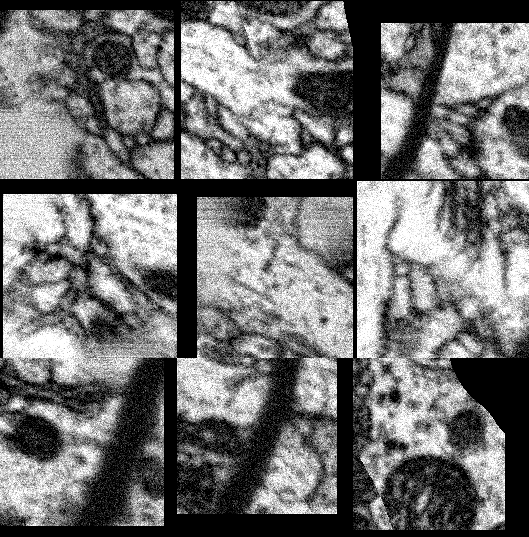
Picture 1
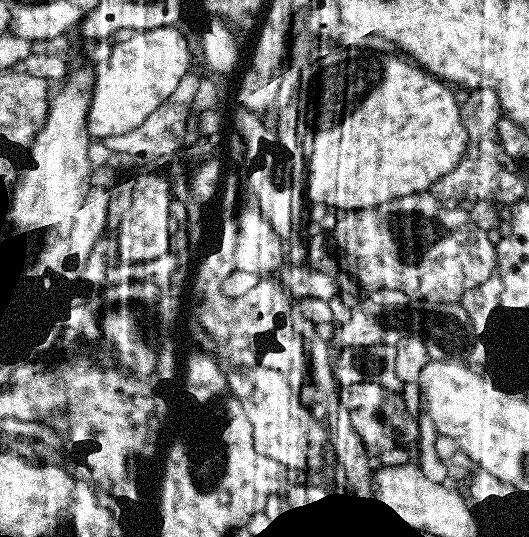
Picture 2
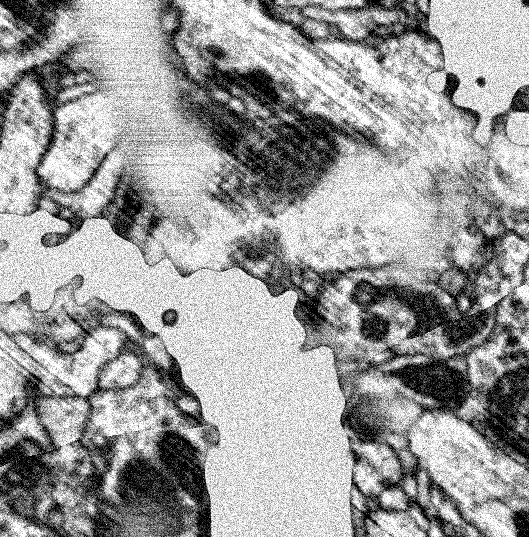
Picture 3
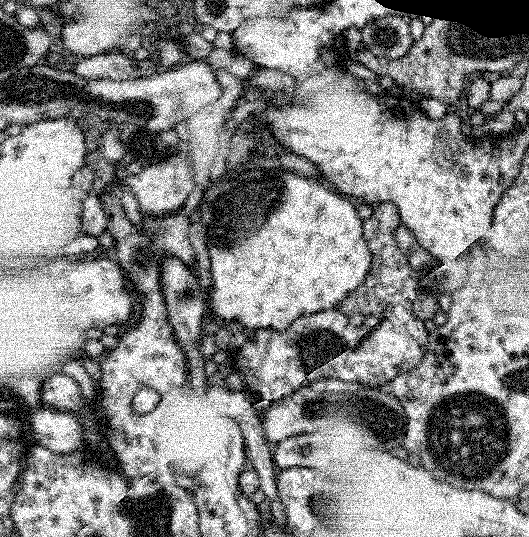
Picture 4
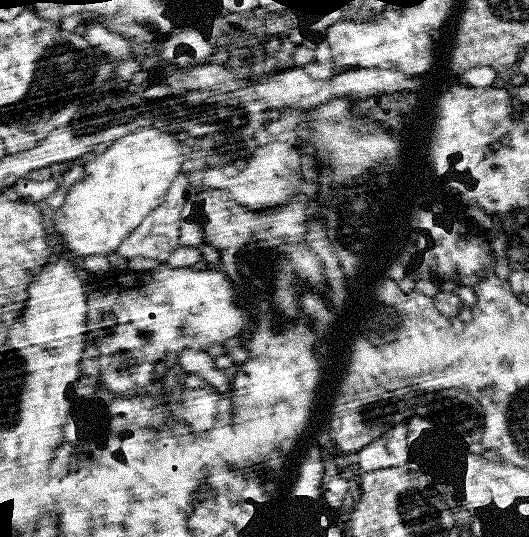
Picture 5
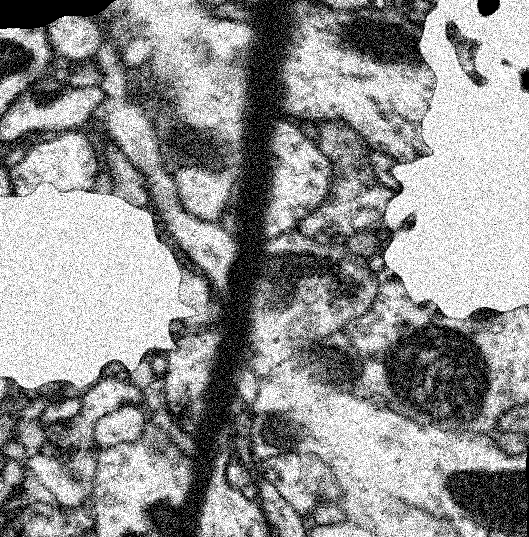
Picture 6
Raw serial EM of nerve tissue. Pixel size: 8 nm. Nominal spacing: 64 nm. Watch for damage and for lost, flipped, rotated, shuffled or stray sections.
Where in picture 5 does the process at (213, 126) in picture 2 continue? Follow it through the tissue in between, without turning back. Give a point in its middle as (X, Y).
(192, 234)

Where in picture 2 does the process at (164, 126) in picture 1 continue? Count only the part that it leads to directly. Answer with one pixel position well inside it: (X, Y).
(398, 457)

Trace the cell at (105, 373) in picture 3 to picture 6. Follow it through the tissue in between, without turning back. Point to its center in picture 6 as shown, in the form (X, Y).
(127, 425)

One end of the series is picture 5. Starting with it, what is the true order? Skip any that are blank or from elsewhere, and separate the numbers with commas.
5, 4, 2, 6, 3, 1

